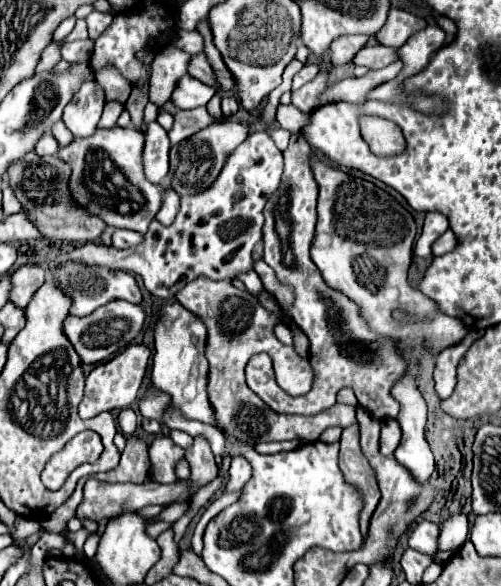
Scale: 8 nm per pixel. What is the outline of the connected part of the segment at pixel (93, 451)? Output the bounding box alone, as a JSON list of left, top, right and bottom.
[43,430,103,490]

